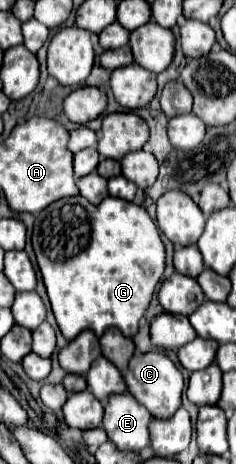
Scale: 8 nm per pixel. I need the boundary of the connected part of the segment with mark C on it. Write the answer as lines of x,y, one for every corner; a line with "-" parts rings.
160,350
146,352
146,354
134,354
128,370
124,372
124,380
128,386
128,392
144,406
154,418
170,418
178,406
180,406
180,396
184,388
184,378
182,372
174,366
174,362

